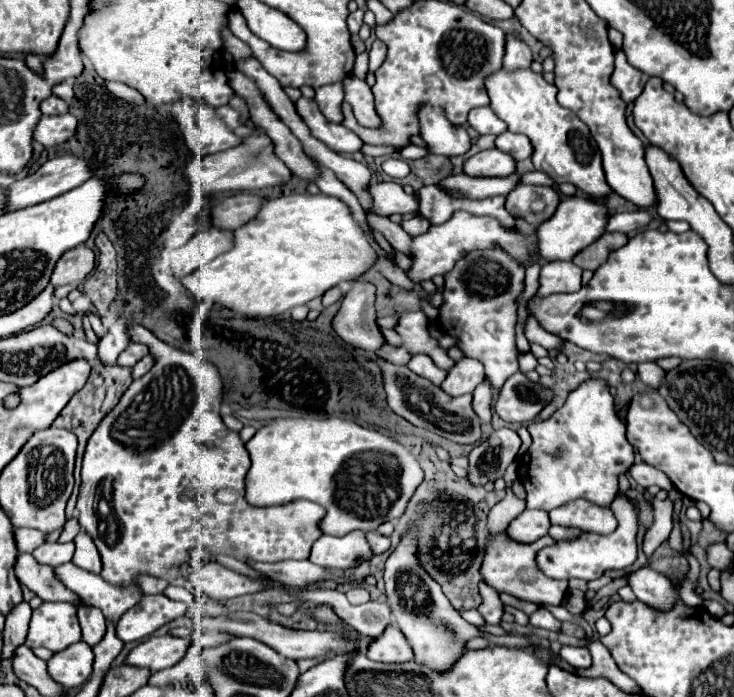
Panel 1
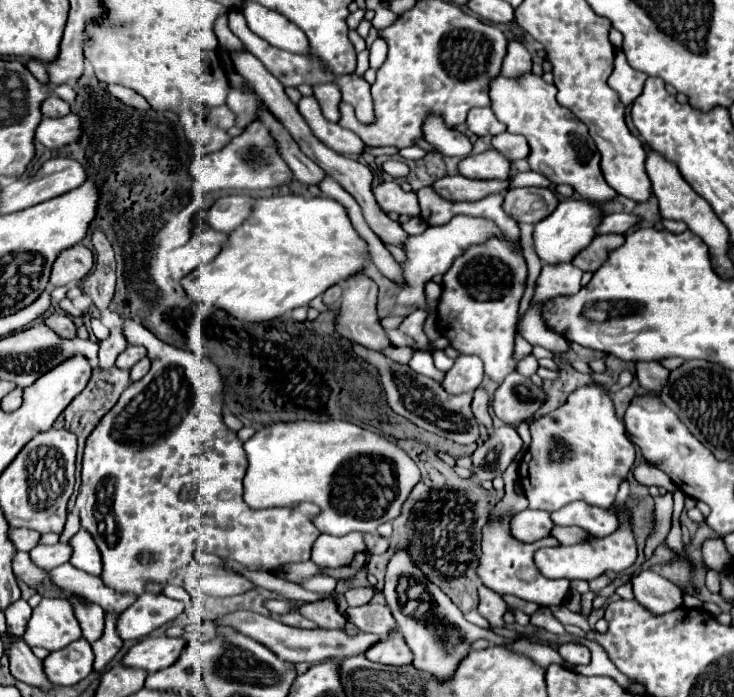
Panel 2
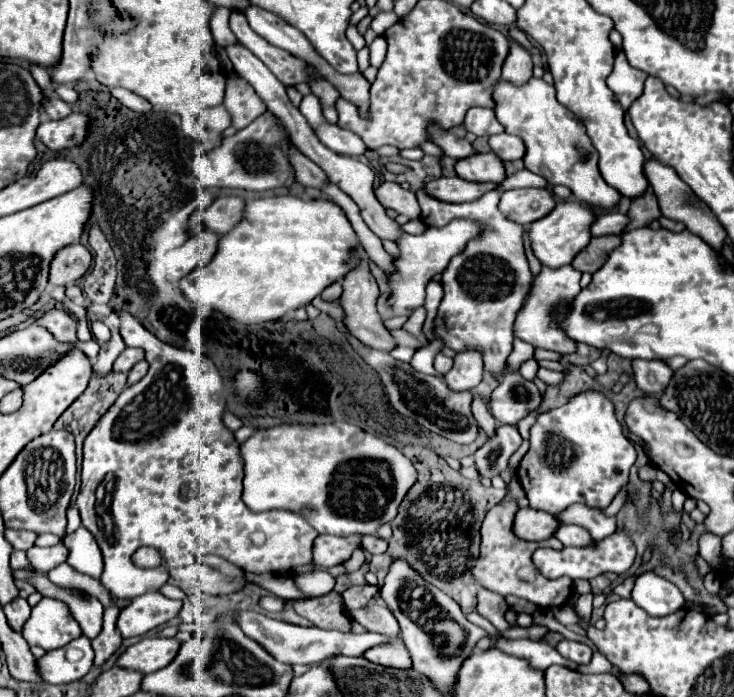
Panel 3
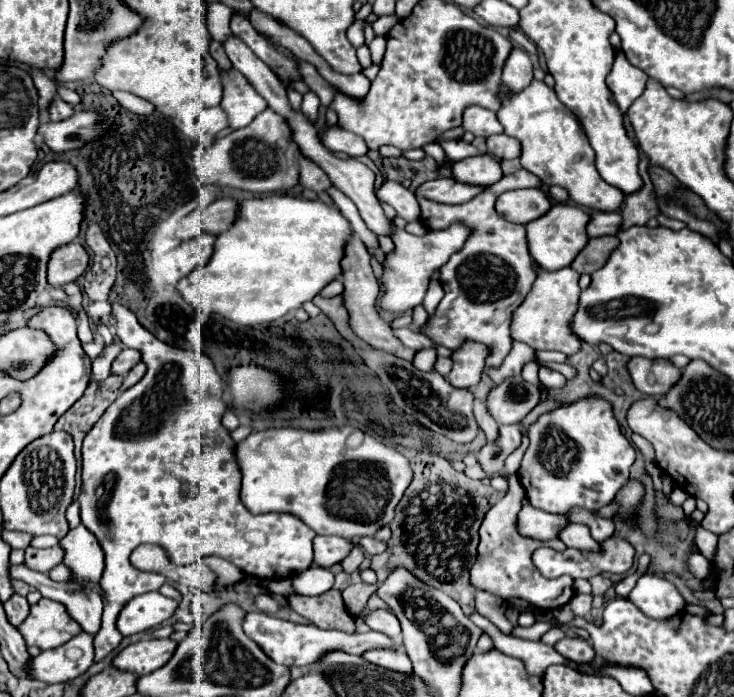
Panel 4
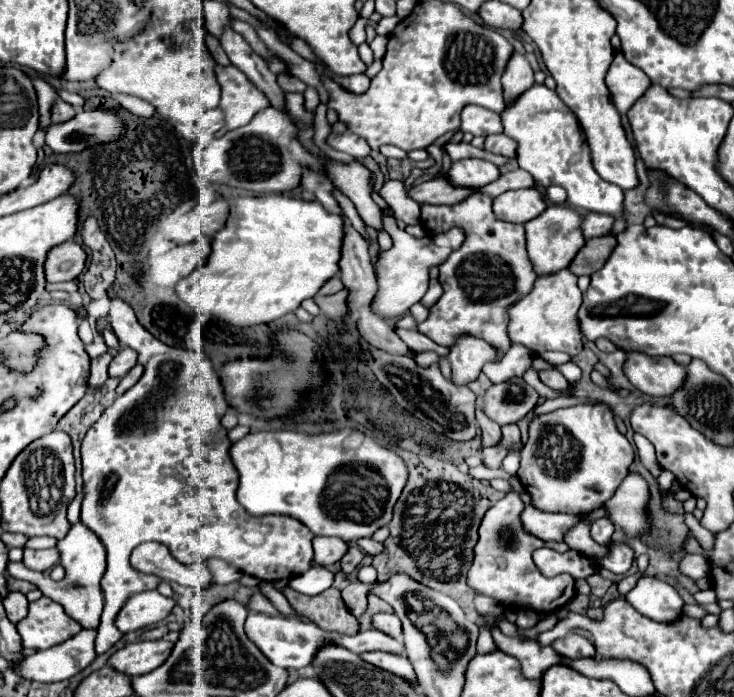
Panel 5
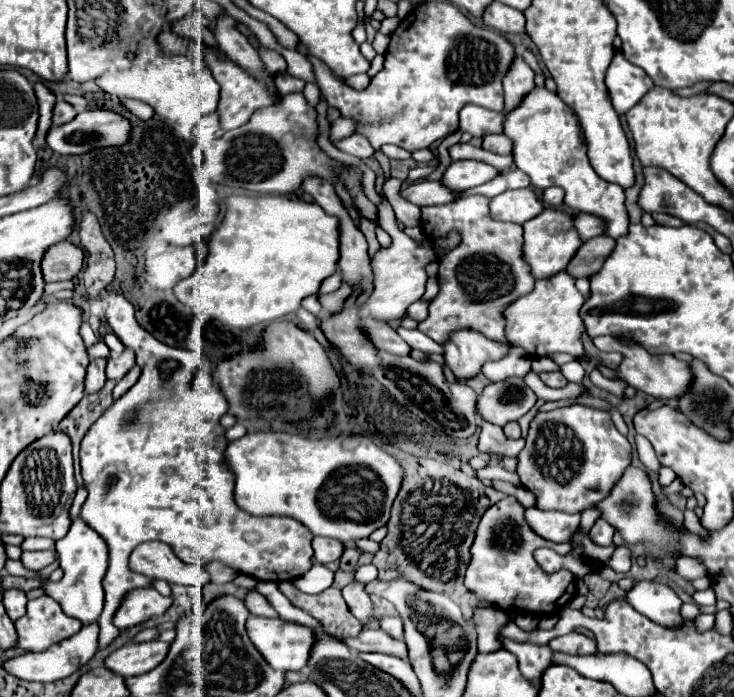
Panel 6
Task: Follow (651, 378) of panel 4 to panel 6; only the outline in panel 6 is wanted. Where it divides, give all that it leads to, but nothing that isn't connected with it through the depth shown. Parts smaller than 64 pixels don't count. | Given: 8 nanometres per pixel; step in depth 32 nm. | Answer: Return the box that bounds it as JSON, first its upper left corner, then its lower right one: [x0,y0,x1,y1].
[594,336,694,400]

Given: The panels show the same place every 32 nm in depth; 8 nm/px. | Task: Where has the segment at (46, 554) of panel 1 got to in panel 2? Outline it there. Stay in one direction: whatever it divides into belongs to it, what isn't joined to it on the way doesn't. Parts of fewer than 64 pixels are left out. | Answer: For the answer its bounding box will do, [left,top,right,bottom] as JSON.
[30,544,72,570]

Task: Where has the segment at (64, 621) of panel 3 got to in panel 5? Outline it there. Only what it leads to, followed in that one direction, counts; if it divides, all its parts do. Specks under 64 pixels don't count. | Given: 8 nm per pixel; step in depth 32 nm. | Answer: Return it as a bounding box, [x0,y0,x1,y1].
[16,596,82,650]

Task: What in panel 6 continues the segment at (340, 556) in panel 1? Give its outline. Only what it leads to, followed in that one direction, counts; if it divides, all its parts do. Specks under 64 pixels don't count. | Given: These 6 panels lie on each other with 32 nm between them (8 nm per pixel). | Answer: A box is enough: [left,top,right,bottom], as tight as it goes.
[312,538,344,564]

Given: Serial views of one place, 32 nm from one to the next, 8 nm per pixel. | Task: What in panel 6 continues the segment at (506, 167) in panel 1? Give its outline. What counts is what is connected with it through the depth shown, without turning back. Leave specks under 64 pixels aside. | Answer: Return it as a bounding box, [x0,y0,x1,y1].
[440,160,496,192]

